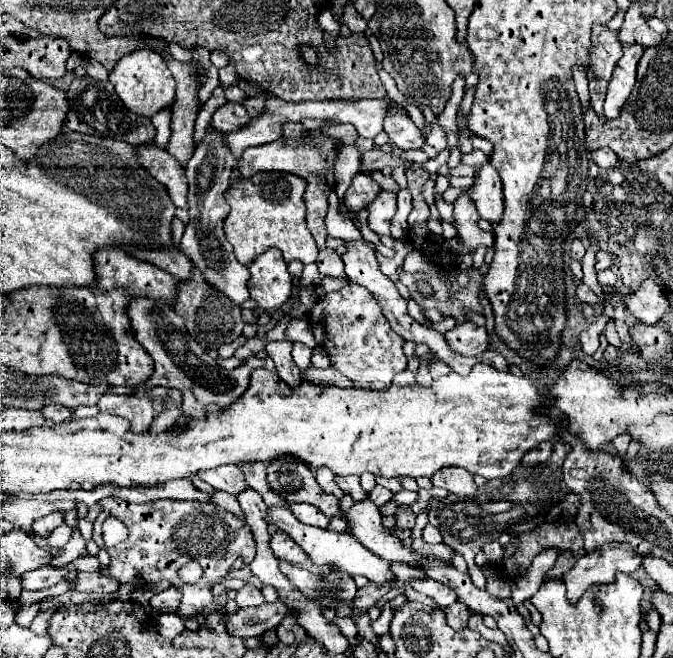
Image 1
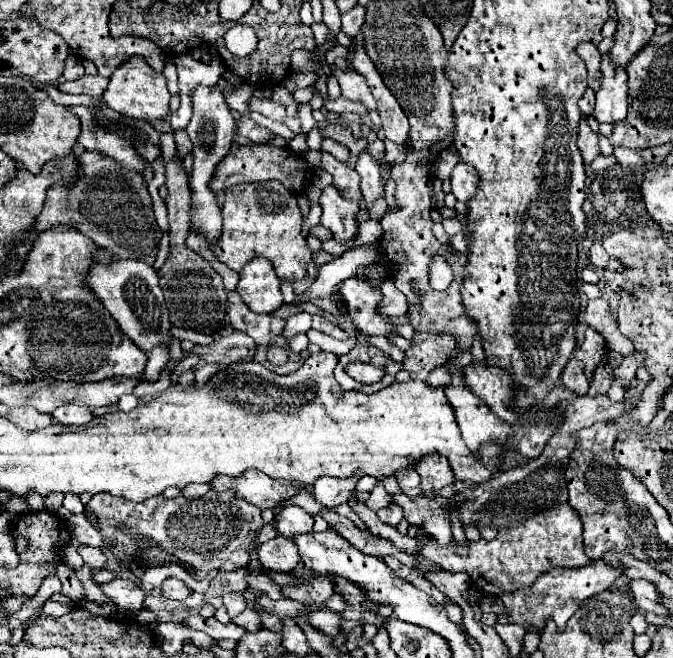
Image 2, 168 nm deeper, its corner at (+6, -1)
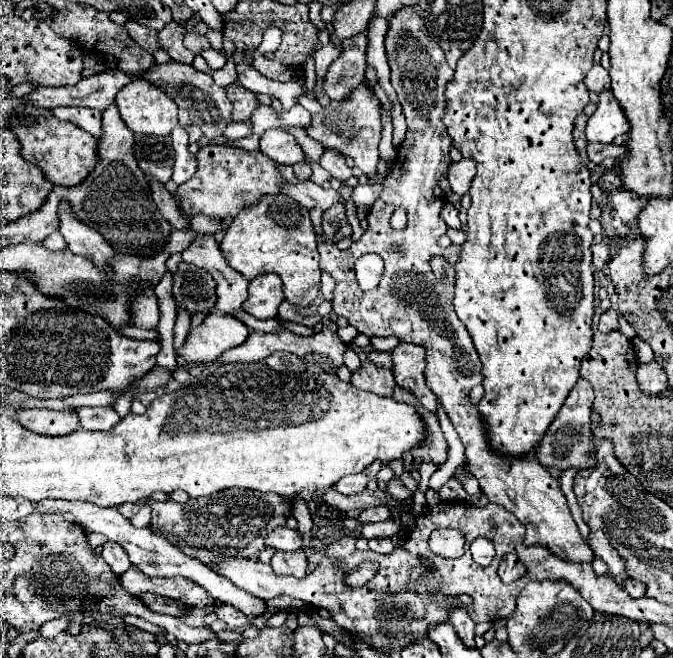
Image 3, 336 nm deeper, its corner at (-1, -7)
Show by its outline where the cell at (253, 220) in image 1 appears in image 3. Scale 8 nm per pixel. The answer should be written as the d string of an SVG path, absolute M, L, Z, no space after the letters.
M276 194L264 196L258 204L244 208L226 230L220 250L228 264L248 280L274 272L280 276L284 298L292 306L310 306L320 290L320 256L316 246L318 238L308 210L296 204L296 200Z

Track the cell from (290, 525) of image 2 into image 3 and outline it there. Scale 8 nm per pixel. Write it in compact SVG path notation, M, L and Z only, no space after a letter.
M278 526L272 530L272 534L268 534L266 546L274 548L274 550L282 550L282 552L300 550L302 548L302 536L298 530L292 530L288 526Z

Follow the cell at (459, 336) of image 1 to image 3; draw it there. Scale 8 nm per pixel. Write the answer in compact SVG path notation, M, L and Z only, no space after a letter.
M398 344L392 350L392 372L396 376L396 386L412 392L424 408L436 414L438 404L434 392L426 386L424 380L426 368L426 350L416 344Z

